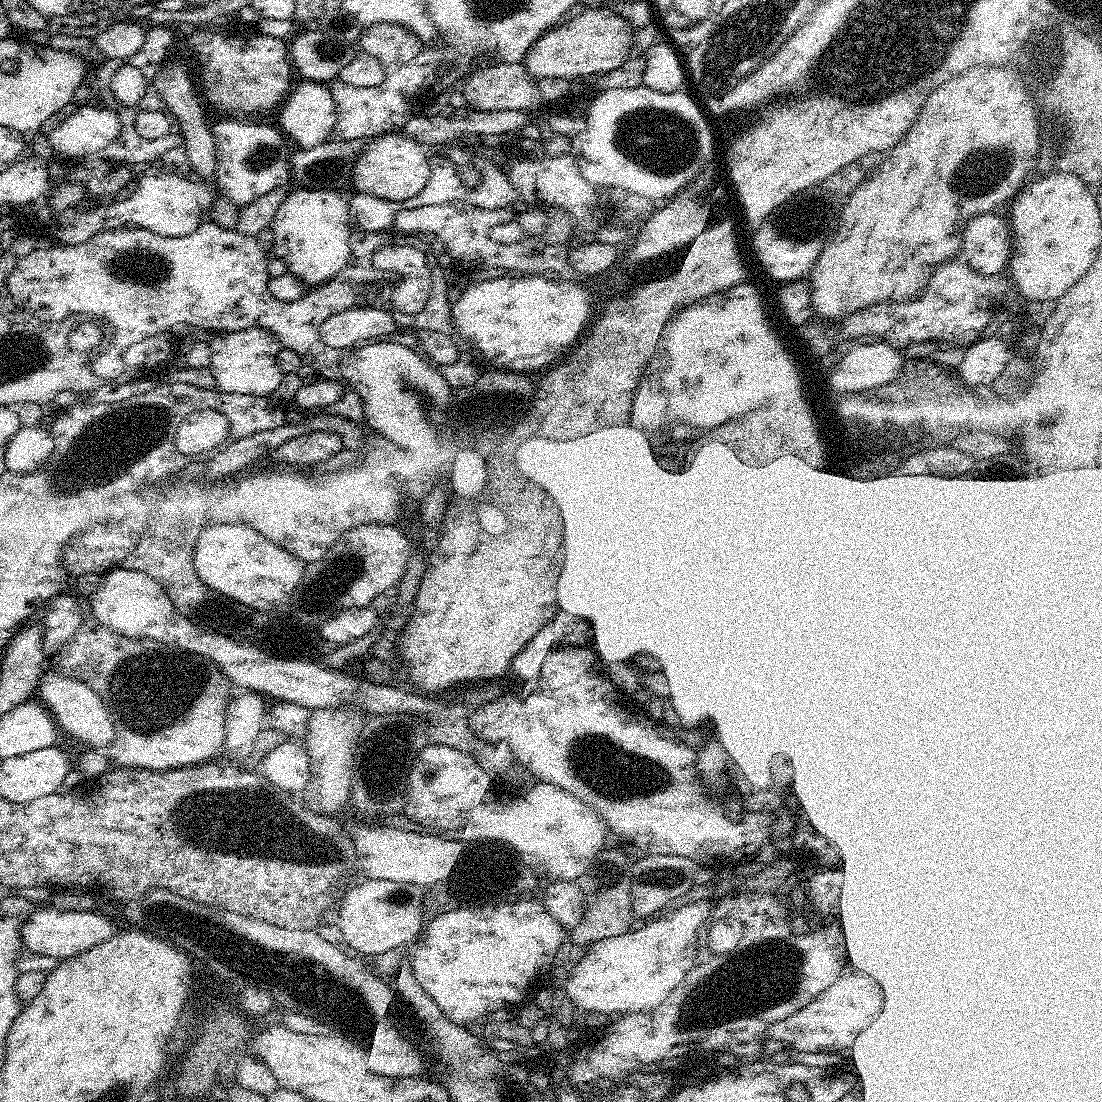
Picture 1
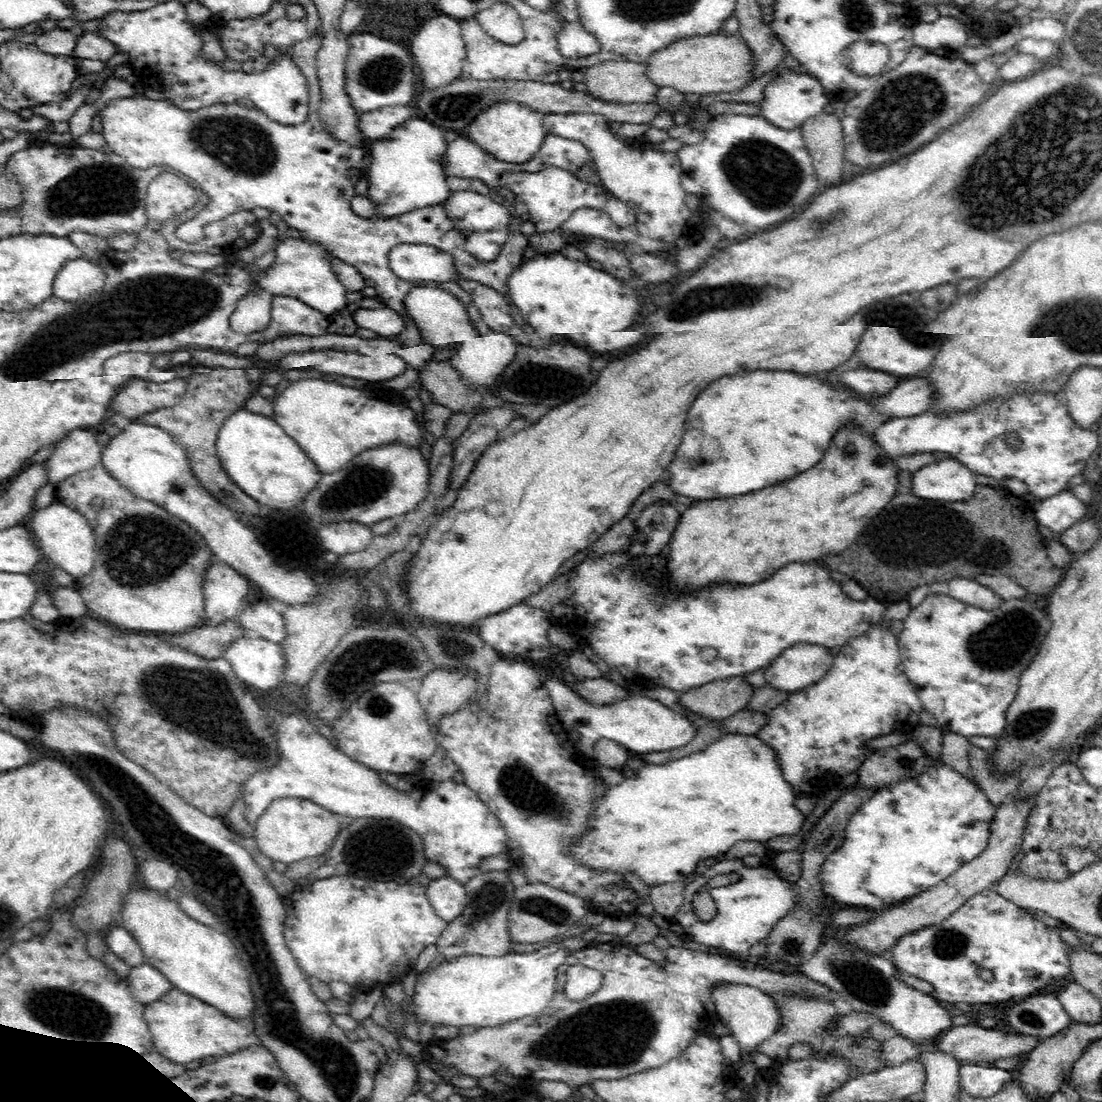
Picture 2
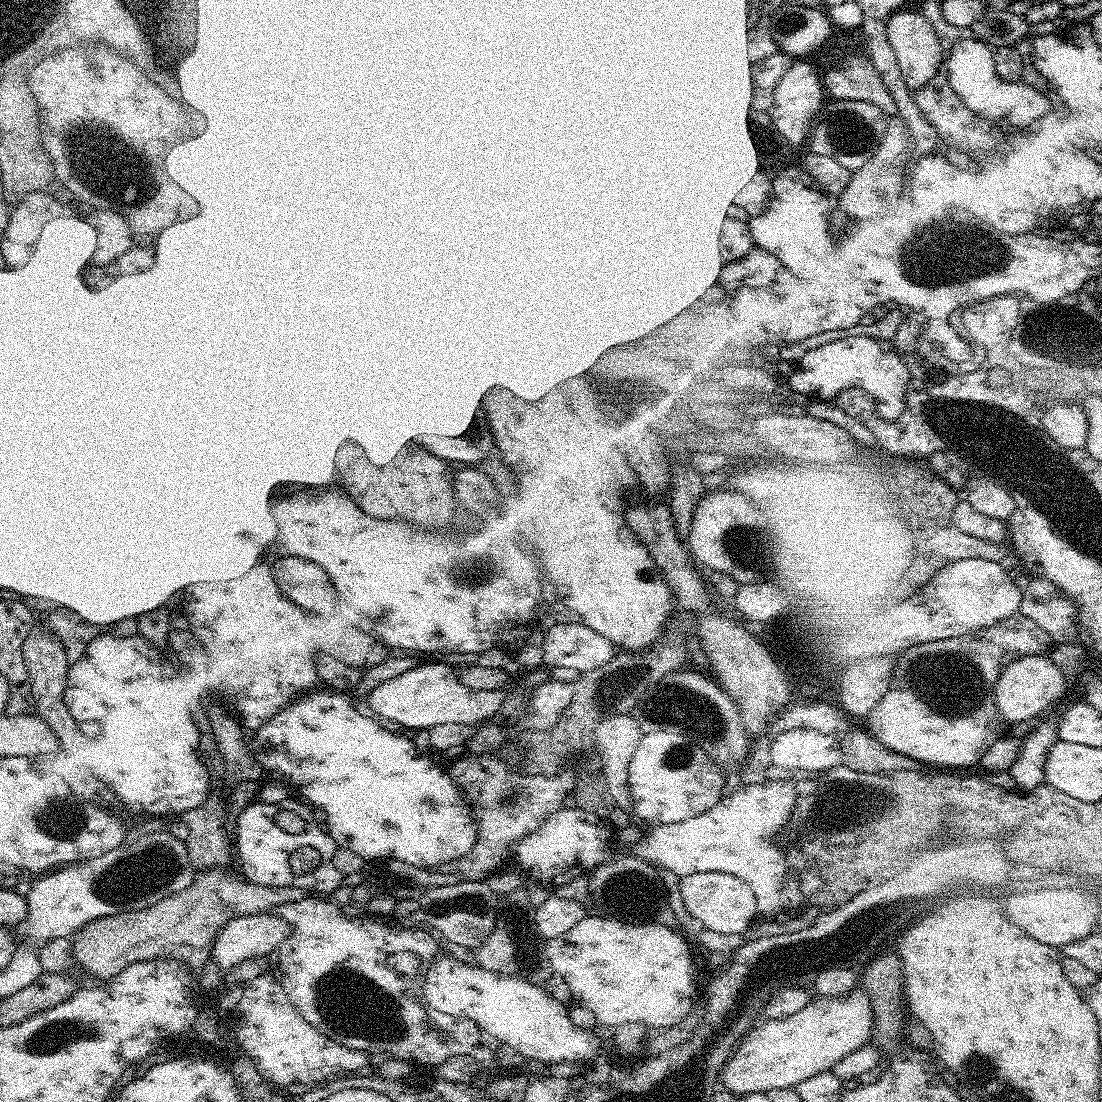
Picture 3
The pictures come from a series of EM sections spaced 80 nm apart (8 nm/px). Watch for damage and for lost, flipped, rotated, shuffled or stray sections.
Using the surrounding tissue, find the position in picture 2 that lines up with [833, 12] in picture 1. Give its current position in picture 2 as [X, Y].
[973, 136]

